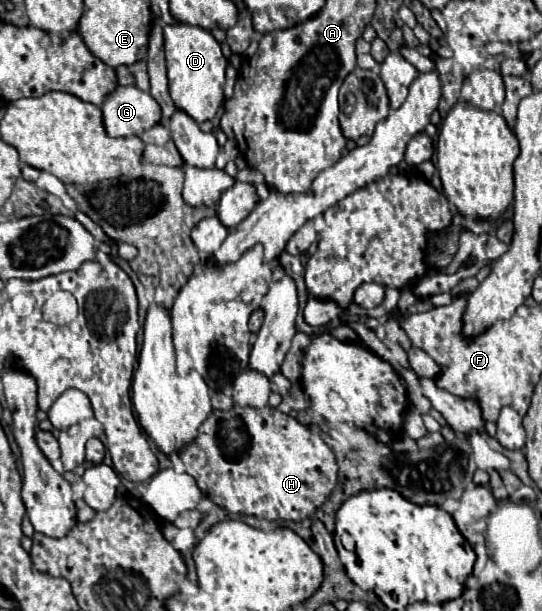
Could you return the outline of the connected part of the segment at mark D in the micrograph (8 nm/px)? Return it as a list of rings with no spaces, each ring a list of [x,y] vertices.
[[[165,25],[165,57],[167,57],[167,77],[169,95],[177,111],[183,111],[195,123],[213,121],[223,103],[223,85],[227,59],[221,53],[217,39],[201,27],[193,25]]]

